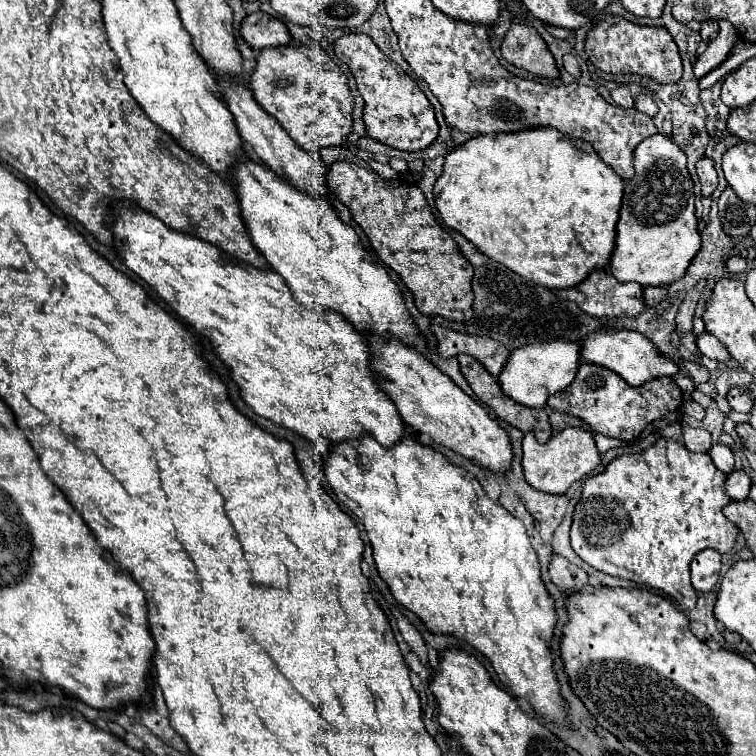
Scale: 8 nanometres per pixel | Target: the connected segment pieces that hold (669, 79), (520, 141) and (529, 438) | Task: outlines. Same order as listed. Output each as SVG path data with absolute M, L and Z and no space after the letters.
M607 15L603 23L587 33L585 53L587 59L605 73L639 73L657 83L675 83L683 73L677 45L665 27L643 27L617 15Z
M535 127L535 129L525 129L519 133L499 133L499 135L479 135L473 137L471 141L459 145L457 149L453 149L447 157L445 157L445 165L443 165L443 173L441 177L435 181L433 187L433 195L435 195L435 203L437 209L443 217L443 221L453 227L455 231L459 231L461 235L465 235L481 253L485 253L487 257L507 265L509 269L513 269L515 273L519 273L521 277L535 281L539 285L547 285L549 289L569 289L579 285L589 273L591 269L599 269L605 267L613 255L615 249L615 225L619 219L619 209L621 209L621 197L623 197L623 179L607 165L601 161L601 157L593 151L593 147L587 141L581 141L581 149L577 147L575 137L567 137L565 133L561 133L555 127Z
M565 427L547 443L539 443L533 433L523 437L523 469L529 485L545 493L567 493L567 489L585 475L591 475L601 463L601 453L595 445L593 433L583 427Z

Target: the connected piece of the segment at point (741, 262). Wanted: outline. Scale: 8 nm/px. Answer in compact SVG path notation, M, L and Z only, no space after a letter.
M733 255L733 257L729 257L725 261L725 267L727 267L729 273L743 273L747 269L747 261L743 257L739 257L739 255Z

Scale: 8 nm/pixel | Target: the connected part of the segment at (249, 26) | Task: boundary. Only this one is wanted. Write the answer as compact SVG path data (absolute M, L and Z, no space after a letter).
M257 11L243 19L241 35L253 49L265 49L265 47L281 47L291 41L291 35L283 21Z

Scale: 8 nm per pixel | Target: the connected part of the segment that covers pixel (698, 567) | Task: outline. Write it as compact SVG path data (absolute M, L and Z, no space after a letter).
M713 549L701 551L691 561L691 583L697 591L707 593L715 591L719 583L719 571L721 571L721 555Z

